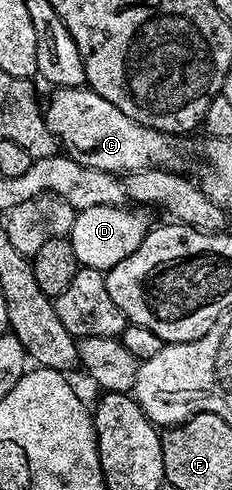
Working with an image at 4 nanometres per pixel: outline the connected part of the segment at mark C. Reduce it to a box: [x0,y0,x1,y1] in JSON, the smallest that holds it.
[43,87,184,173]

